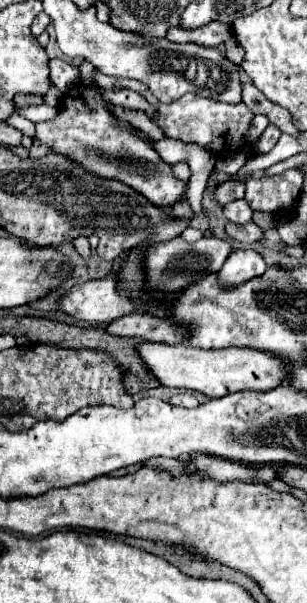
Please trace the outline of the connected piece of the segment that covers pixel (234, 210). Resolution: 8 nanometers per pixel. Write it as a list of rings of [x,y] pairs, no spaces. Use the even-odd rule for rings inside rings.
[[[240,199],[240,201],[232,201],[224,207],[224,215],[228,221],[236,223],[236,225],[246,225],[252,221],[252,209],[250,205],[246,203],[246,199]]]

